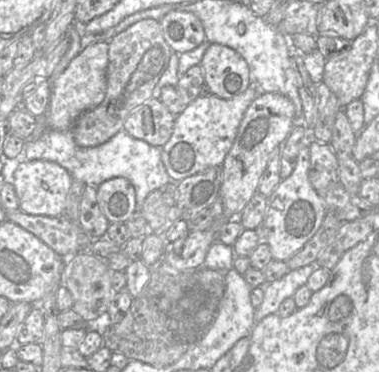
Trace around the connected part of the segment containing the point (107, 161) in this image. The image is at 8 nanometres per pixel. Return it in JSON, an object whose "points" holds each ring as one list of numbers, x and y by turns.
{"points":[[40,117,33,135,25,141,21,158,30,161,46,160,55,162,65,168,72,179,94,187,112,178,126,178,135,188,135,209,139,211,141,211,146,197,152,191,161,189,173,182,162,162,161,149,150,145,144,140,132,137,124,129,99,146,80,147,76,144,70,131,51,129,47,126,44,117]]}

